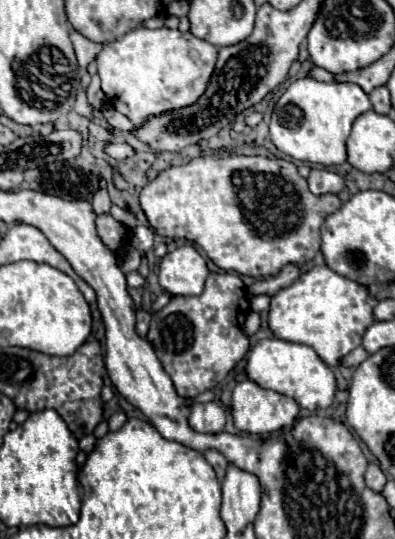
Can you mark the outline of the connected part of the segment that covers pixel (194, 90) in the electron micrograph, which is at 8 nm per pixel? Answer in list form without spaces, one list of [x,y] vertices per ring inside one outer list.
[[[162,26],[158,30],[136,28],[118,40],[104,44],[96,56],[96,64],[106,100],[128,116],[132,124],[144,124],[144,120],[150,120],[152,116],[162,116],[164,112],[194,104],[208,88],[216,56],[218,48],[210,42],[200,40],[190,32]]]

